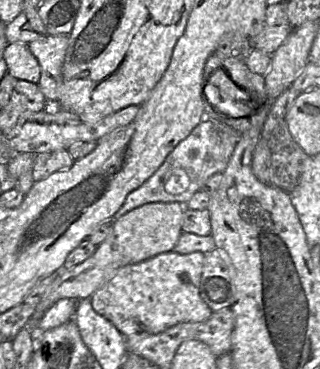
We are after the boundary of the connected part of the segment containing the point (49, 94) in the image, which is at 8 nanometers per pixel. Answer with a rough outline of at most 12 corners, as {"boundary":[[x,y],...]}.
{"boundary":[[68,35],[28,43],[41,68],[38,86],[56,103]]}

